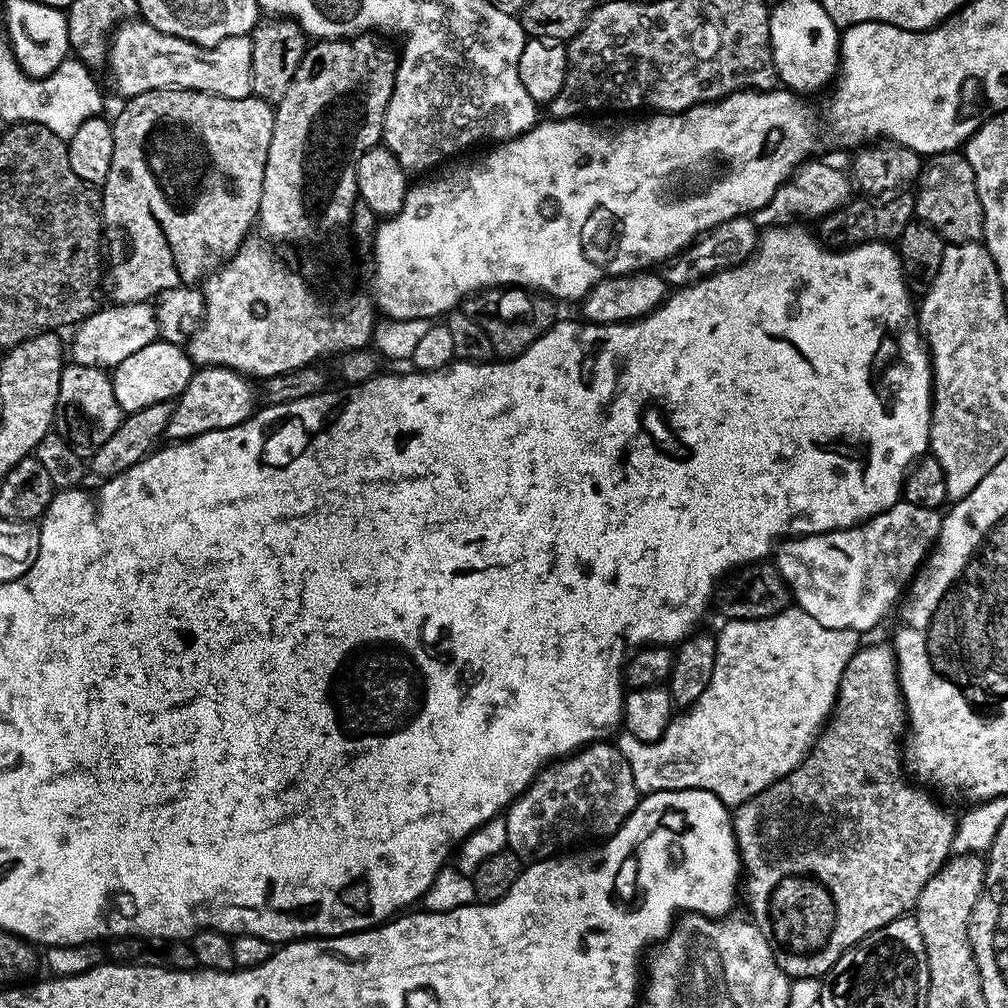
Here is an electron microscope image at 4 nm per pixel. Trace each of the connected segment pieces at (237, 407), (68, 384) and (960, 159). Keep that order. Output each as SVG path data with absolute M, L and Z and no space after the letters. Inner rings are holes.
M197 367L186 390L182 390L182 394L176 397L172 404L170 422L166 426L163 439L168 442L193 440L210 430L226 430L230 426L246 422L258 408L258 388L252 384L255 383L249 377L243 376L241 372L235 372L233 368Z
M75 362L65 363L62 382L58 386L58 402L54 428L80 457L91 457L114 430L118 430L122 413L118 398L114 398L112 377L103 368L86 366Z
M963 151L939 152L936 156L931 157L923 169L918 187L920 187L920 192L915 193L916 216L932 227L944 241L948 244L975 244L983 241L984 215L982 214L982 202L978 198L976 175Z

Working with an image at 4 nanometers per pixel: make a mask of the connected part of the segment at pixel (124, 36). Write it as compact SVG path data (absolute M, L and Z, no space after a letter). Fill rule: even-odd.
M128 18L111 33L106 48L106 69L124 98L159 88L185 88L237 100L253 95L251 52L251 35L226 38L207 48L162 34L162 30L154 30L154 26L139 18Z

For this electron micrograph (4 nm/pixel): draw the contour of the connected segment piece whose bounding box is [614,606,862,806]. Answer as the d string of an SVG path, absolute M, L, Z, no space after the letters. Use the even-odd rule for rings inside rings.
M789 606L770 618L729 620L723 626L725 628L718 632L716 636L714 674L710 674L710 686L706 686L706 690L702 690L702 698L698 698L698 702L694 702L691 708L673 715L672 720L662 734L662 738L658 738L653 744L642 742L638 738L634 738L634 734L625 731L619 733L620 737L615 737L616 747L626 758L626 762L630 766L630 774L634 774L634 786L637 793L647 794L661 792L662 790L697 788L714 794L722 803L729 806L735 806L754 798L759 792L766 790L786 774L790 774L811 752L812 745L816 743L816 737L820 735L826 721L832 715L832 707L836 704L836 695L840 689L842 670L846 670L846 662L850 662L850 658L862 644L861 633L849 628L846 630L830 630L826 626L822 626L822 622L814 622L814 618L810 618L810 614L806 614L795 606Z

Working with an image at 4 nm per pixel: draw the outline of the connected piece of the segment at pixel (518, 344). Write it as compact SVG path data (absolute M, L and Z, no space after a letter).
M515 286L485 288L473 295L467 296L462 310L486 330L486 338L490 338L493 353L500 358L511 358L525 352L535 340L546 330L557 323L557 301L550 296L537 294L535 291Z

